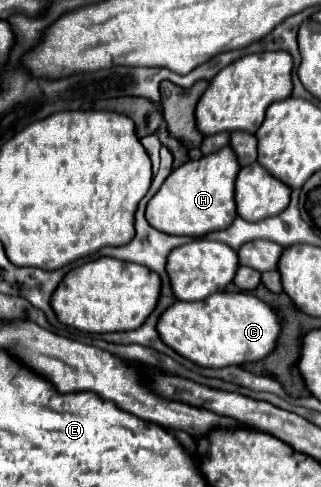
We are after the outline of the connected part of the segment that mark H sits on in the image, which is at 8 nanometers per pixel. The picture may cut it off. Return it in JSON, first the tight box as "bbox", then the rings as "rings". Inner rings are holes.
{"bbox":[146,146,240,238],"rings":[[[230,146],[210,156],[202,156],[200,160],[184,162],[164,180],[158,194],[148,202],[146,220],[160,232],[192,238],[200,238],[208,232],[228,228],[238,216],[234,200],[234,182],[238,172],[240,164]]]}

